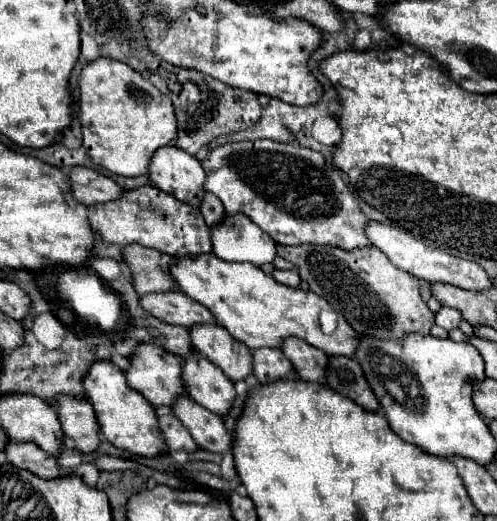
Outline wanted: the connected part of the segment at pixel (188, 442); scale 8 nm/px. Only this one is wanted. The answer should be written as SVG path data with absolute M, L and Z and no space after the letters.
M173 414L167 416L159 416L159 428L161 434L165 438L165 444L169 450L185 450L185 452L193 452L197 450L195 440L191 438L191 434L181 426L181 422L175 420Z

